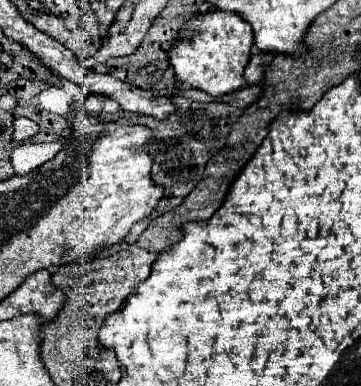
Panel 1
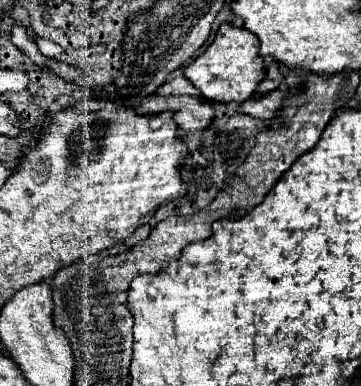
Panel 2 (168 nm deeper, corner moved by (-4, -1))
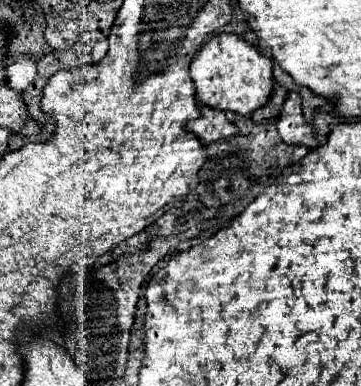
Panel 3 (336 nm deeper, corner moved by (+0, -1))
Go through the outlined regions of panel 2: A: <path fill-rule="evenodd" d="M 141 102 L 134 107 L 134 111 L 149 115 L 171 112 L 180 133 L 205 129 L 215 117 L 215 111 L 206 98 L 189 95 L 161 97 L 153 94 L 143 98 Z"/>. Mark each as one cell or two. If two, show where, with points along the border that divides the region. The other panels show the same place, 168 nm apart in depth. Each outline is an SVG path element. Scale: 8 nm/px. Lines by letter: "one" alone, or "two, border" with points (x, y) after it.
A: one

